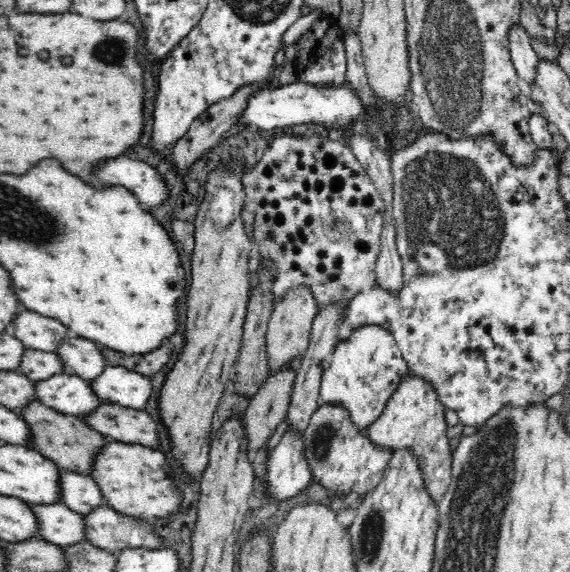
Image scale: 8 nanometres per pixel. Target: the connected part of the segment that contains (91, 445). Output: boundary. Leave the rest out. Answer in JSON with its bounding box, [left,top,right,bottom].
[16,400,108,476]

